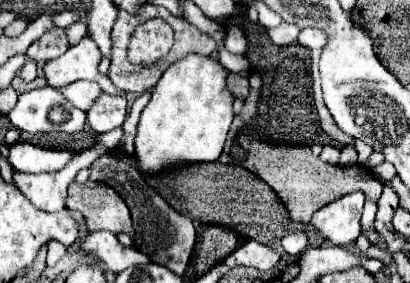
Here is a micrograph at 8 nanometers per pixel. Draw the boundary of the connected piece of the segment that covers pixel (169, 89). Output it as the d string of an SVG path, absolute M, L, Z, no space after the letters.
M187 55L185 59L179 59L179 63L173 63L165 69L163 77L153 89L149 105L141 113L141 121L137 127L135 157L143 171L159 173L167 167L177 167L179 163L201 163L219 159L233 121L235 101L235 95L227 87L227 77L229 71L213 55Z

